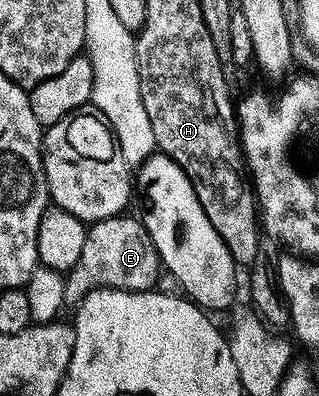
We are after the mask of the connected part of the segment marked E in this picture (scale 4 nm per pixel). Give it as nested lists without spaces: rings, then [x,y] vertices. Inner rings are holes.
[[[120,216],[88,227],[86,243],[79,262],[65,279],[65,305],[76,308],[92,290],[129,290],[133,294],[154,289],[157,277],[163,274],[161,258],[151,236],[136,217]]]

